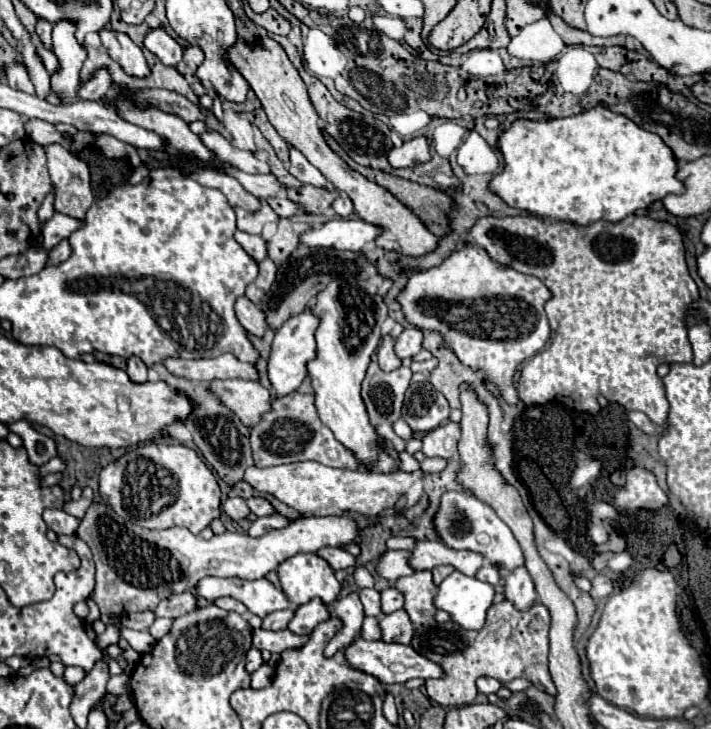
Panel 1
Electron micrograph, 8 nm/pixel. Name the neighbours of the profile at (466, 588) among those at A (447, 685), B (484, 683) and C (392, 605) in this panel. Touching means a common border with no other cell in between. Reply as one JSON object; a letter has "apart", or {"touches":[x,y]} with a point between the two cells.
{"A":{"touches":[472,630]},"B":"apart","C":"apart"}

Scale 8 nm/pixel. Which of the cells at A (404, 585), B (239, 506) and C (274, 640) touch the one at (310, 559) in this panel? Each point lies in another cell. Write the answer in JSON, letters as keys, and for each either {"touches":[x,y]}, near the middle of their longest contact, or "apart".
{"A":"apart","B":"apart","C":"apart"}

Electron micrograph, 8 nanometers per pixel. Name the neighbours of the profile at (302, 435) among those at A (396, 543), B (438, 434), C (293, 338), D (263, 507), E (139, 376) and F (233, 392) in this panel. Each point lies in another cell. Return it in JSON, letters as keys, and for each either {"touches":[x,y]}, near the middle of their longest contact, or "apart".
{"A":"apart","B":"apart","C":{"touches":[285,394]},"D":"apart","E":"apart","F":{"touches":[263,412]}}

